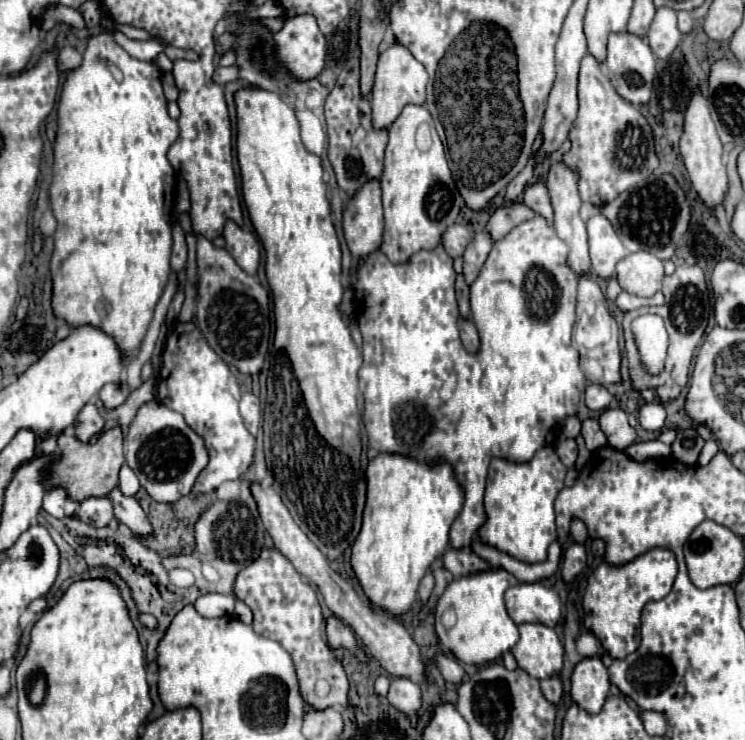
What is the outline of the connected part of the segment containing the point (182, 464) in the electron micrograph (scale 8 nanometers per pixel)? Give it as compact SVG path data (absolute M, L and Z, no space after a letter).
M151 401L147 405L143 405L137 411L137 417L131 423L131 429L127 433L125 439L125 447L129 443L129 467L135 471L135 475L141 481L141 487L155 499L161 503L173 503L179 497L191 493L193 483L197 479L197 475L203 471L203 467L209 461L209 453L205 449L203 439L195 433L195 431L181 431L181 427L169 427L169 409L159 403L159 401Z

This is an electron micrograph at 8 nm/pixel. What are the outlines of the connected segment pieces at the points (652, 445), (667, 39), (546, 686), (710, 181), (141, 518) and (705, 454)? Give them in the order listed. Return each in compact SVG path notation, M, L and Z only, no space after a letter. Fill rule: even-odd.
M650 440L634 443L624 452L636 461L644 461L671 455L671 447L658 440Z
M667 7L657 9L651 29L647 33L647 39L649 39L653 53L659 59L667 59L673 53L673 49L681 41L681 31L677 27L677 15L673 9L667 9Z
M559 675L555 677L549 677L547 681L541 681L541 689L545 693L545 697L549 701L553 701L556 705L562 700L564 690L561 681L559 681Z
M701 89L693 91L693 97L685 109L679 147L681 147L681 157L685 161L689 179L693 183L695 191L699 193L699 197L703 199L703 203L709 207L723 203L725 191L727 191L727 173L725 173L725 165L723 165L723 143L719 141L719 135L715 133L715 125L709 115L709 101L703 97Z
M119 487L111 489L111 493L107 495L111 499L111 505L113 505L113 511L115 511L115 517L127 527L131 529L133 533L137 535L149 535L151 533L151 525L147 521L147 515L143 513L139 501L135 497L127 497L121 493Z
M713 439L705 441L705 447L703 447L701 455L699 455L699 465L707 465L707 463L715 457L715 453L717 453L717 451L719 451L719 447L717 447L717 443L715 443Z

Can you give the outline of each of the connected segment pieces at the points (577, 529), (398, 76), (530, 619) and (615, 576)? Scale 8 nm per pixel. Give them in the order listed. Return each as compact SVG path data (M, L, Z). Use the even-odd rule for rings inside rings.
M575 517L571 521L571 535L573 535L573 539L577 543L585 543L585 539L587 539L587 527L585 527L585 523L579 517Z
M391 41L387 49L379 55L375 85L371 91L371 105L373 105L373 125L375 127L389 127L401 113L407 103L425 103L425 85L427 85L427 71L423 63L415 61L411 51L397 41Z
M517 583L505 591L509 617L519 623L543 623L555 627L561 619L559 595L541 583Z
M649 549L647 553L639 555L635 561L627 563L627 565L609 565L609 563L601 563L589 577L585 595L583 595L583 625L593 631L601 645L605 647L605 651L613 657L613 659L623 659L631 653L635 653L635 649L639 647L639 617L641 611L647 603L651 601L659 601L663 599L675 581L675 573L677 573L677 559L669 549Z

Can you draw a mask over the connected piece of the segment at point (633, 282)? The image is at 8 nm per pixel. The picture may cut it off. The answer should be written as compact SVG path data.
M647 251L631 253L617 263L619 285L631 295L639 297L655 295L661 289L663 277L665 277L663 261Z

